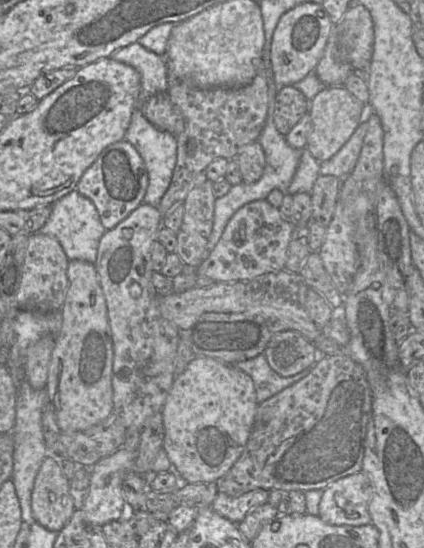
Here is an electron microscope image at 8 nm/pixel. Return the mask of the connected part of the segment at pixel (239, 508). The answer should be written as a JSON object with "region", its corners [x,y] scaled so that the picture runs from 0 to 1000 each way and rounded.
{"region":[[[608,891],[561,907],[514,898],[495,925],[505,934],[561,956],[590,931],[632,916],[634,898]]]}

